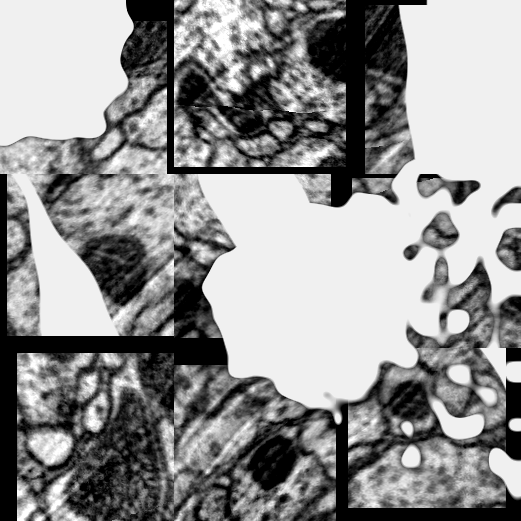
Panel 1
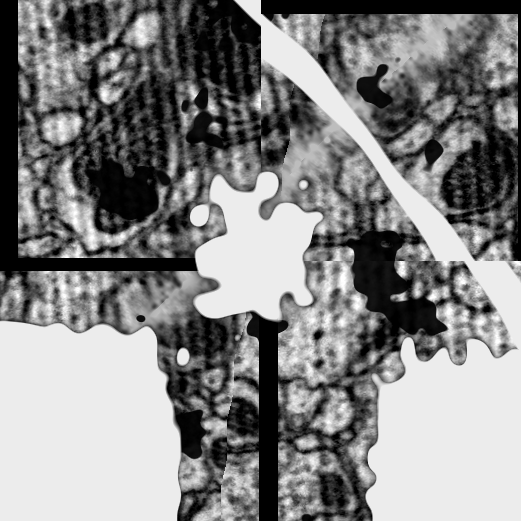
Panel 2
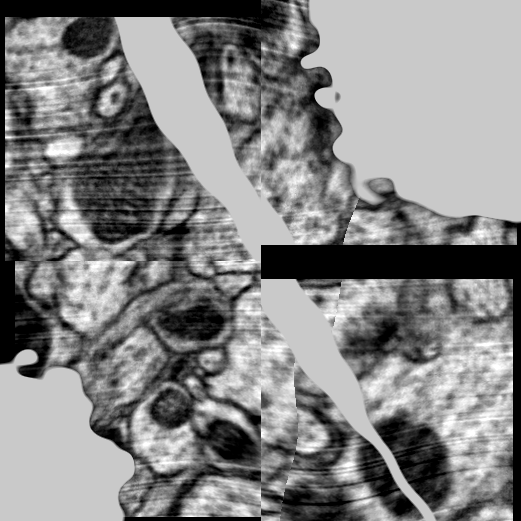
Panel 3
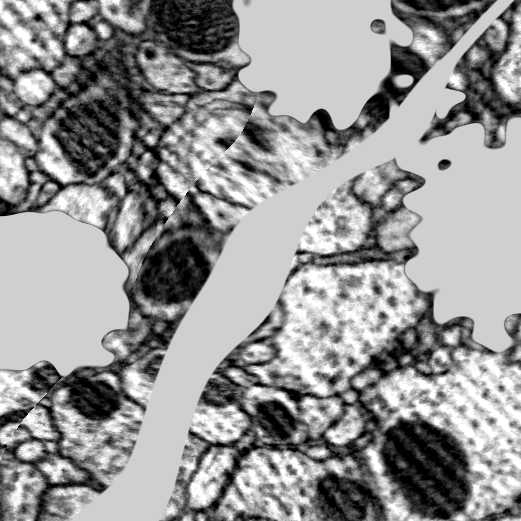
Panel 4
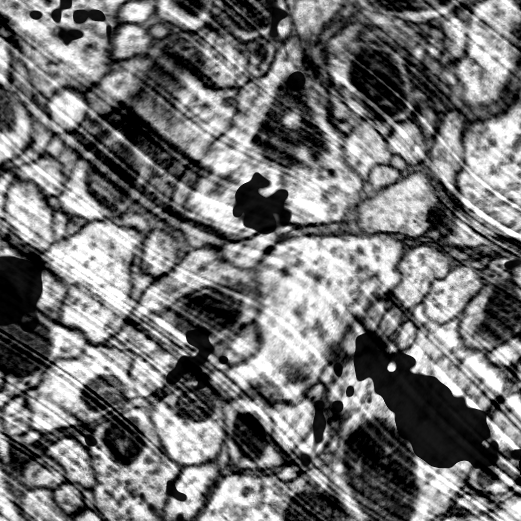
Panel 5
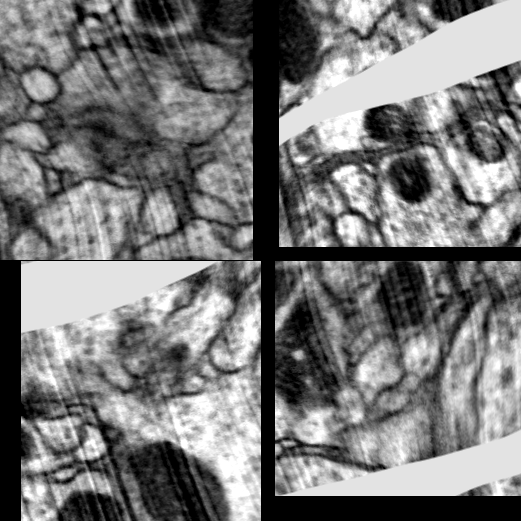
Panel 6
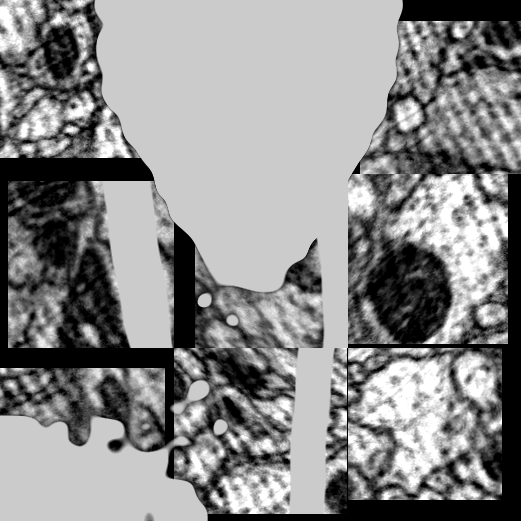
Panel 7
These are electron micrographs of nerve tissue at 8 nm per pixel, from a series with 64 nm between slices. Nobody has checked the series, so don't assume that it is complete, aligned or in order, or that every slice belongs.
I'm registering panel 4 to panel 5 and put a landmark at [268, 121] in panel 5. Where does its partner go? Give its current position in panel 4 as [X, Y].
[231, 131]

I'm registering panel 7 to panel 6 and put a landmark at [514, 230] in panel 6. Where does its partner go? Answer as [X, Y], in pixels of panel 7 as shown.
[211, 478]

